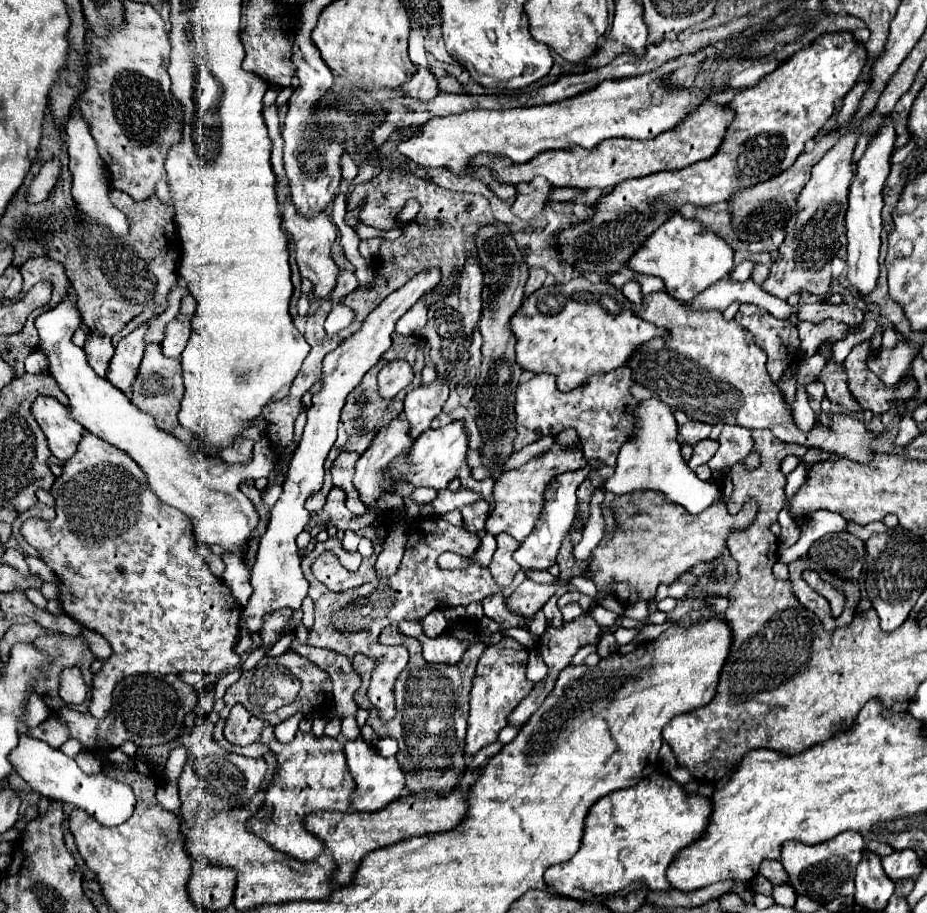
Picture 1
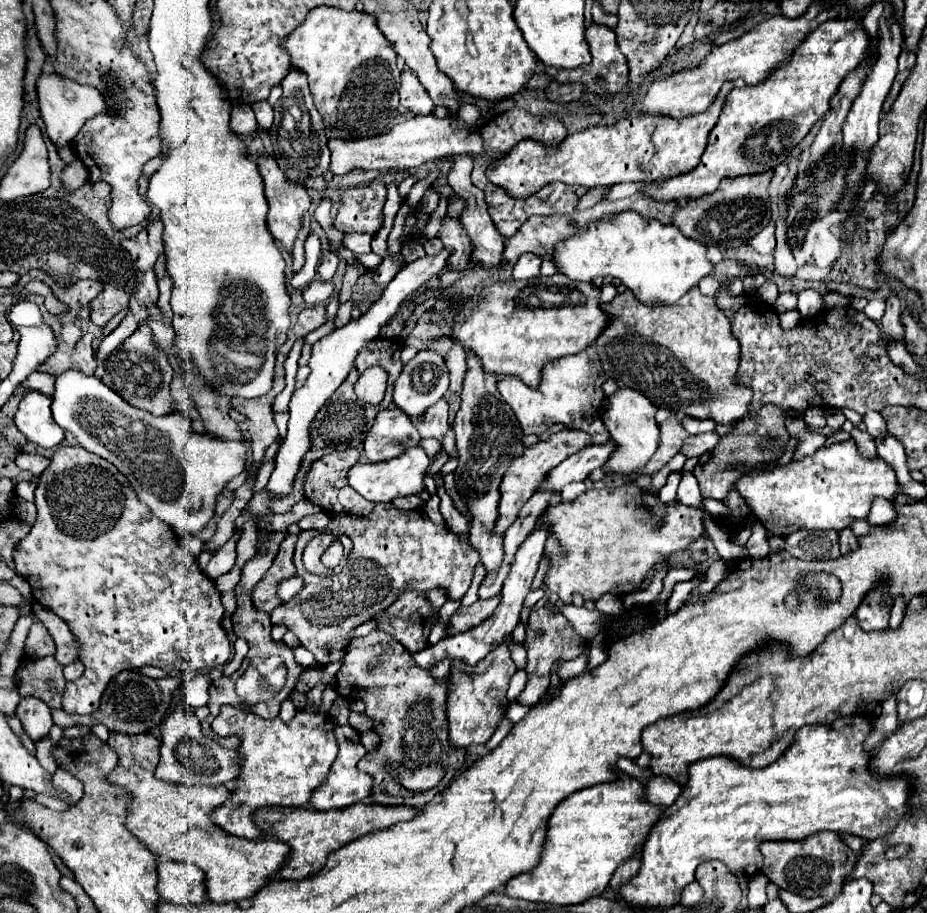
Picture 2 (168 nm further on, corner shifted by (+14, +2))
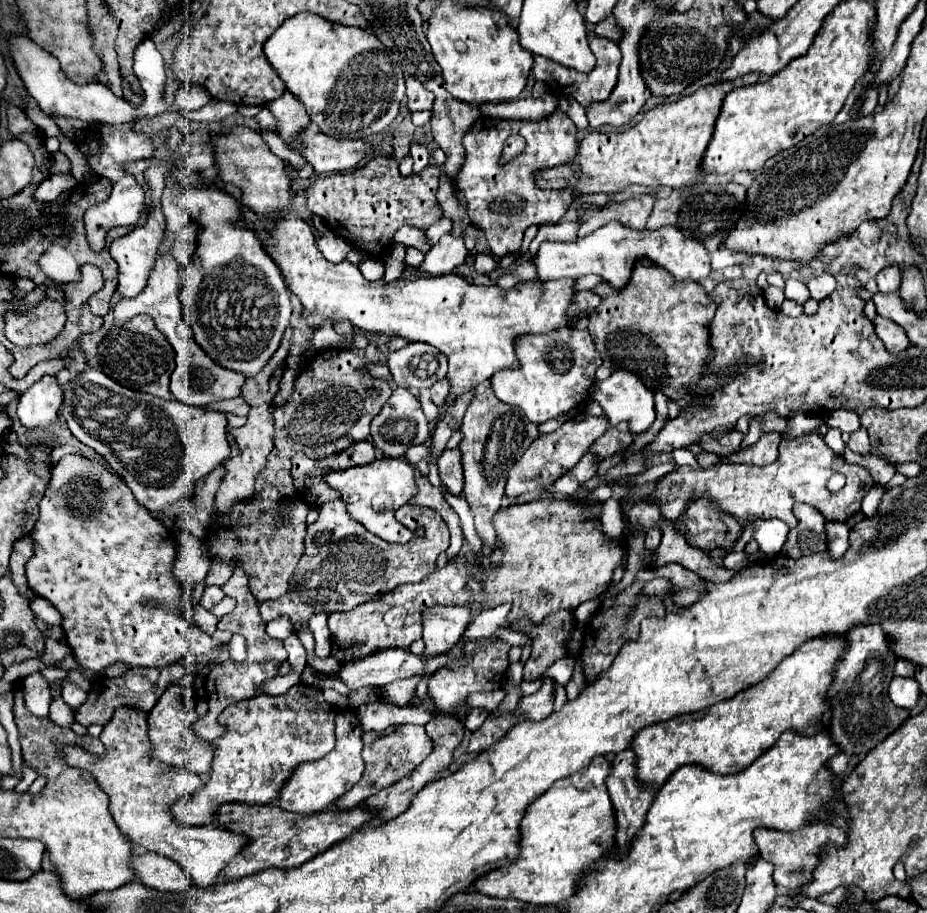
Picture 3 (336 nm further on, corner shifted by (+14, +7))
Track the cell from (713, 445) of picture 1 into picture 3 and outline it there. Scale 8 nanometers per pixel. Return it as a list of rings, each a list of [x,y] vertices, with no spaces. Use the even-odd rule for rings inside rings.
[[[732,430],[732,432],[728,432],[728,434],[724,434],[720,440],[712,440],[712,438],[704,436],[702,442],[700,442],[700,446],[702,446],[706,452],[714,452],[714,454],[718,454],[718,456],[726,456],[726,454],[732,454],[734,450],[740,448],[742,438],[744,438],[742,432]]]

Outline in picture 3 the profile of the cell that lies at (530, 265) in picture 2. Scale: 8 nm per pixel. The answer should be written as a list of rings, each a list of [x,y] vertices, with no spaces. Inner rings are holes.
[[[576,220],[576,222],[558,222],[556,226],[540,226],[536,238],[534,238],[532,244],[530,244],[532,256],[536,254],[538,246],[540,246],[542,242],[572,242],[572,240],[576,240],[576,232],[578,232],[580,224],[582,224],[582,222]]]

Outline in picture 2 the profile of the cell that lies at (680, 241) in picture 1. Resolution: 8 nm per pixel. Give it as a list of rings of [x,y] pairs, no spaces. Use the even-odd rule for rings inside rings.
[[[624,211],[614,219],[590,223],[586,231],[558,243],[552,259],[560,273],[574,281],[618,277],[622,285],[634,291],[644,303],[676,303],[714,269],[706,247],[700,241],[684,237],[674,225],[664,225],[658,219],[642,217],[634,211]]]

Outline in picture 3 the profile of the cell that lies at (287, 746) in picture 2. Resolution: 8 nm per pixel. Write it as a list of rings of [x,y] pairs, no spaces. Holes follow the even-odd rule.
[[[304,682],[280,696],[262,694],[224,708],[218,724],[226,726],[226,734],[210,742],[214,750],[210,778],[200,790],[178,798],[170,806],[172,816],[184,826],[204,826],[212,824],[212,812],[220,804],[274,802],[298,762],[324,758],[334,748],[334,718],[336,708],[324,700],[322,690]]]

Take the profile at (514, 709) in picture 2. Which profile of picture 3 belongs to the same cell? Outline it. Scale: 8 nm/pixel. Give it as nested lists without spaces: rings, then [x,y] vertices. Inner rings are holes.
[[[546,678],[542,688],[532,694],[532,696],[524,696],[520,700],[520,708],[528,714],[528,720],[534,720],[534,722],[540,722],[544,718],[550,716],[552,712],[552,704],[554,704],[554,680],[552,678]]]

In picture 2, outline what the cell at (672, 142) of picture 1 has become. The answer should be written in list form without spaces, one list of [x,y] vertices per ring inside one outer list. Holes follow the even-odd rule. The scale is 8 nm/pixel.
[[[732,83],[724,85],[714,103],[706,109],[706,113],[684,119],[654,115],[628,117],[620,119],[614,125],[596,125],[580,133],[568,135],[556,147],[544,145],[536,139],[524,139],[514,145],[514,149],[508,151],[504,157],[490,163],[486,175],[494,185],[502,185],[514,197],[528,197],[552,181],[562,181],[574,187],[582,185],[588,189],[610,187],[622,181],[664,181],[668,177],[686,173],[698,165],[708,135],[720,117],[722,101],[732,89]]]

